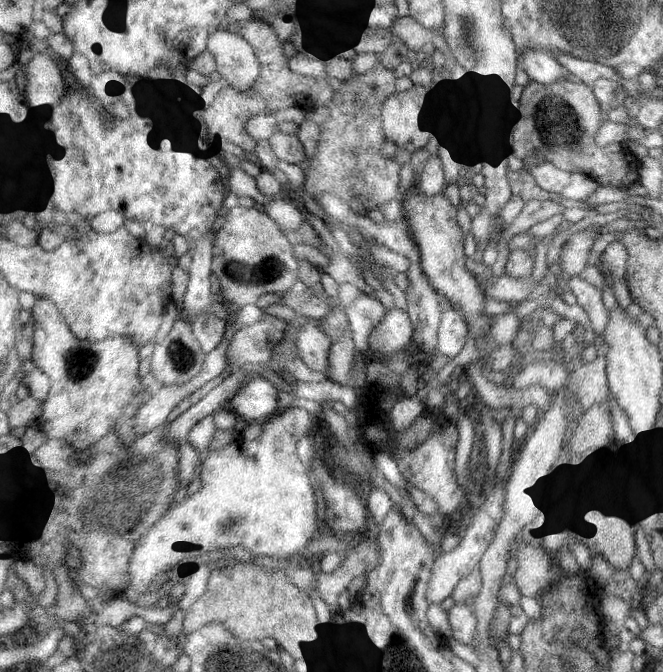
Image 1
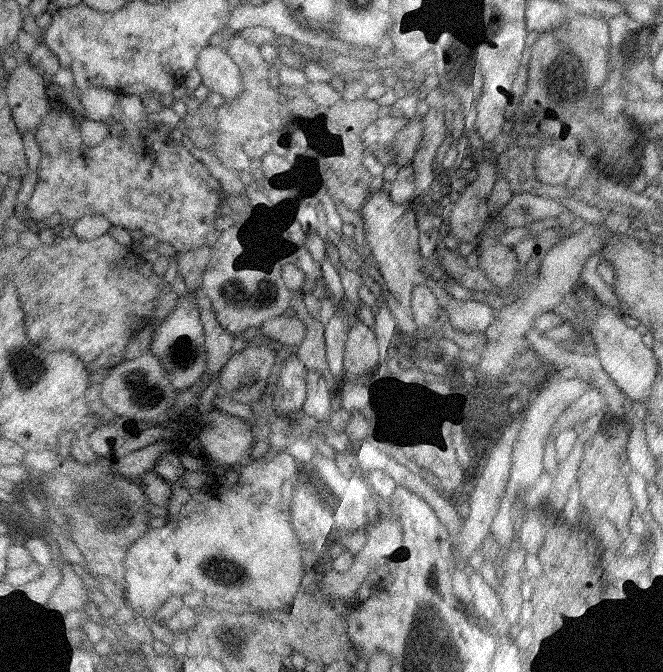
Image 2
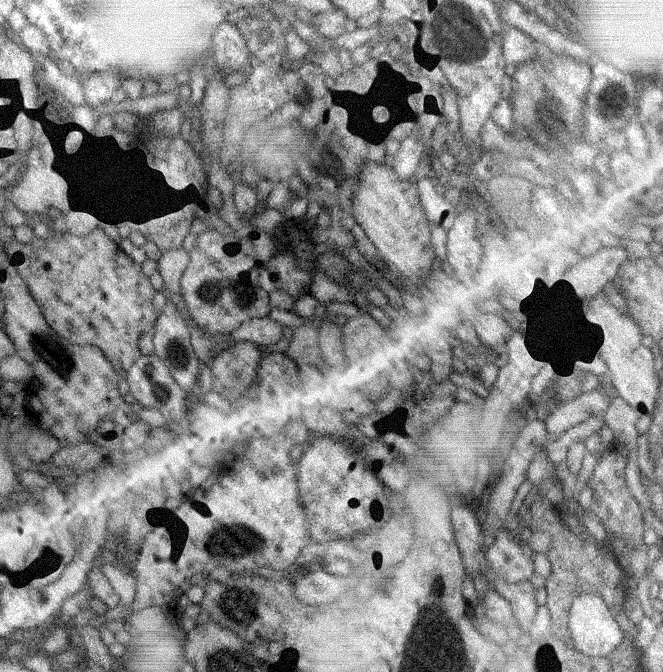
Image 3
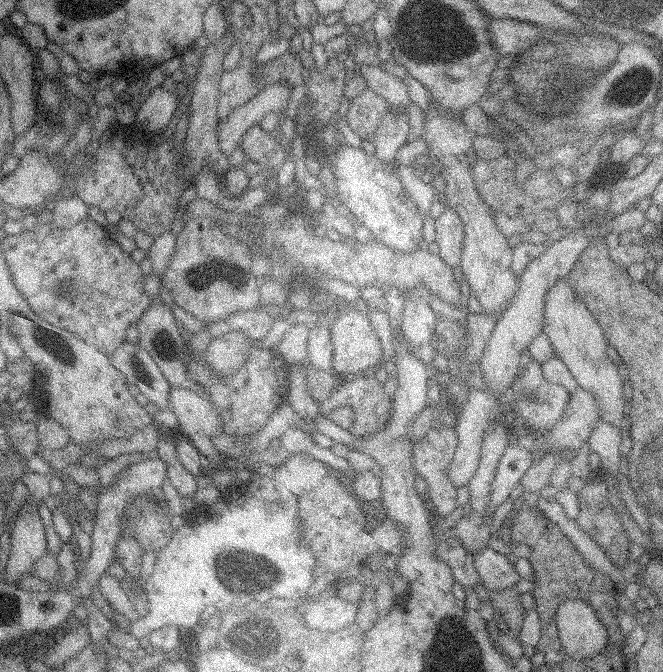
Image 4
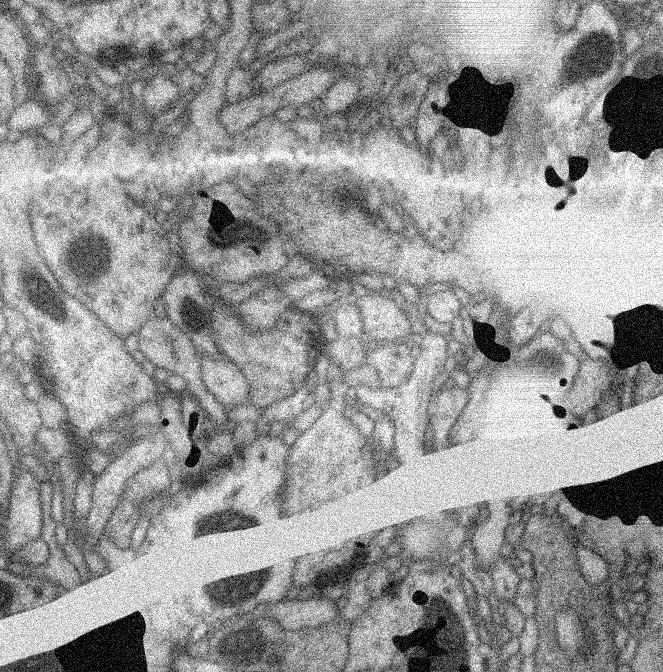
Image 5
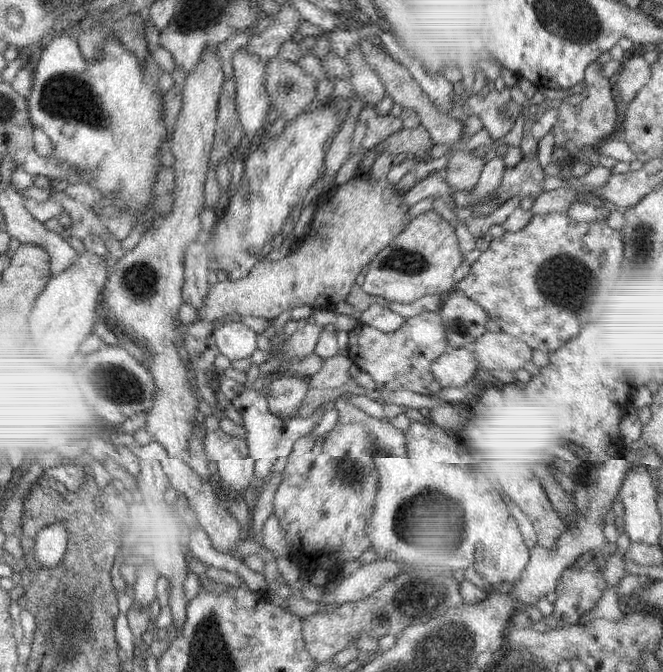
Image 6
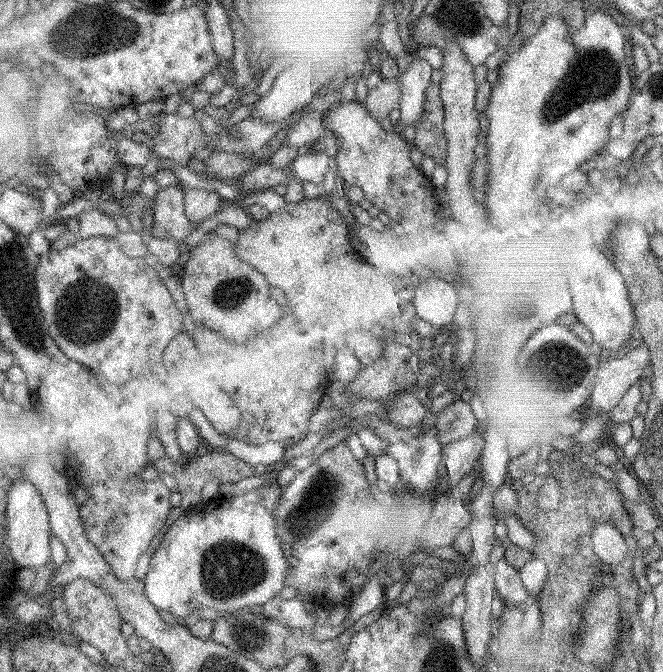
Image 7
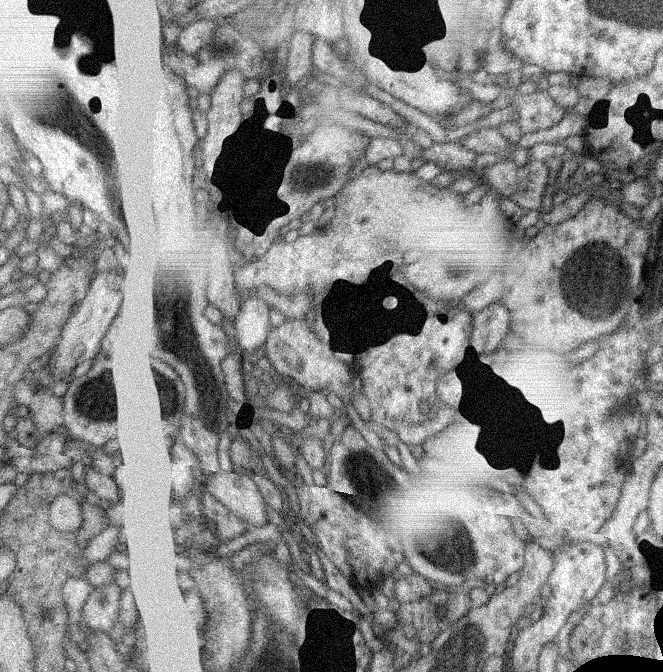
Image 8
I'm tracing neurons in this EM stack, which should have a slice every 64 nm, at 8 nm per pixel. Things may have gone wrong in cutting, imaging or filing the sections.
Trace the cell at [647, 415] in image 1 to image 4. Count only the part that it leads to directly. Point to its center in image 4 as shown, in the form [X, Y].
[576, 337]

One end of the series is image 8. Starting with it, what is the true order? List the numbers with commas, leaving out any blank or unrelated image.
8, 7, 6, 5, 4, 3, 2, 1

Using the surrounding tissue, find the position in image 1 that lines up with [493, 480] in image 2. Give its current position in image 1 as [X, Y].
[489, 514]

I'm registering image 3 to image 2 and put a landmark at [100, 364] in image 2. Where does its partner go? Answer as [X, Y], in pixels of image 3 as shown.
[122, 355]

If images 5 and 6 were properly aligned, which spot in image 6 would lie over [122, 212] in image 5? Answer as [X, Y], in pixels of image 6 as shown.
[529, 240]

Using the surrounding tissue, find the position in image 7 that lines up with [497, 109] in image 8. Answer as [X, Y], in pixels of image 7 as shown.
[209, 133]

